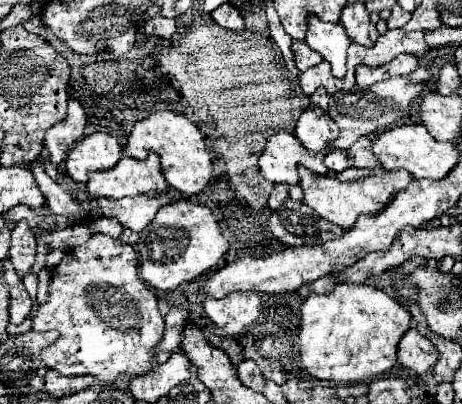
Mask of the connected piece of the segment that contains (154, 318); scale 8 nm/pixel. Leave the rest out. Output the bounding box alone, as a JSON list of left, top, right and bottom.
[30,232,164,384]

